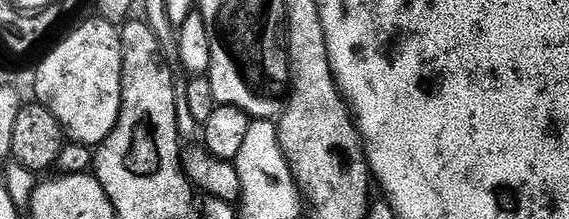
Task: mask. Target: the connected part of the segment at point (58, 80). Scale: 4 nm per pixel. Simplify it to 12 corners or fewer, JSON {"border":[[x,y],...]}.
{"border":[[92,18],[36,65],[35,100],[96,146],[121,109],[118,25]]}

